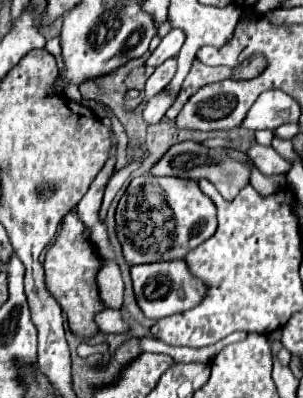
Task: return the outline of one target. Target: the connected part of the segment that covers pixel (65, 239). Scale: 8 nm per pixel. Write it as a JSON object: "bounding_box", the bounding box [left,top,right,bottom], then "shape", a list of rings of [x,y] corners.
{"bounding_box":[43,211,103,337],"shape":[[[75,211],[67,213],[67,217],[63,217],[63,229],[55,239],[55,245],[47,251],[43,267],[45,267],[45,285],[49,293],[55,297],[55,301],[61,305],[61,309],[67,313],[71,331],[89,337],[97,331],[97,325],[93,323],[93,315],[103,309],[95,285],[95,273],[99,271],[101,257],[97,249],[83,239],[81,235],[83,229],[85,225],[77,219]]]}

